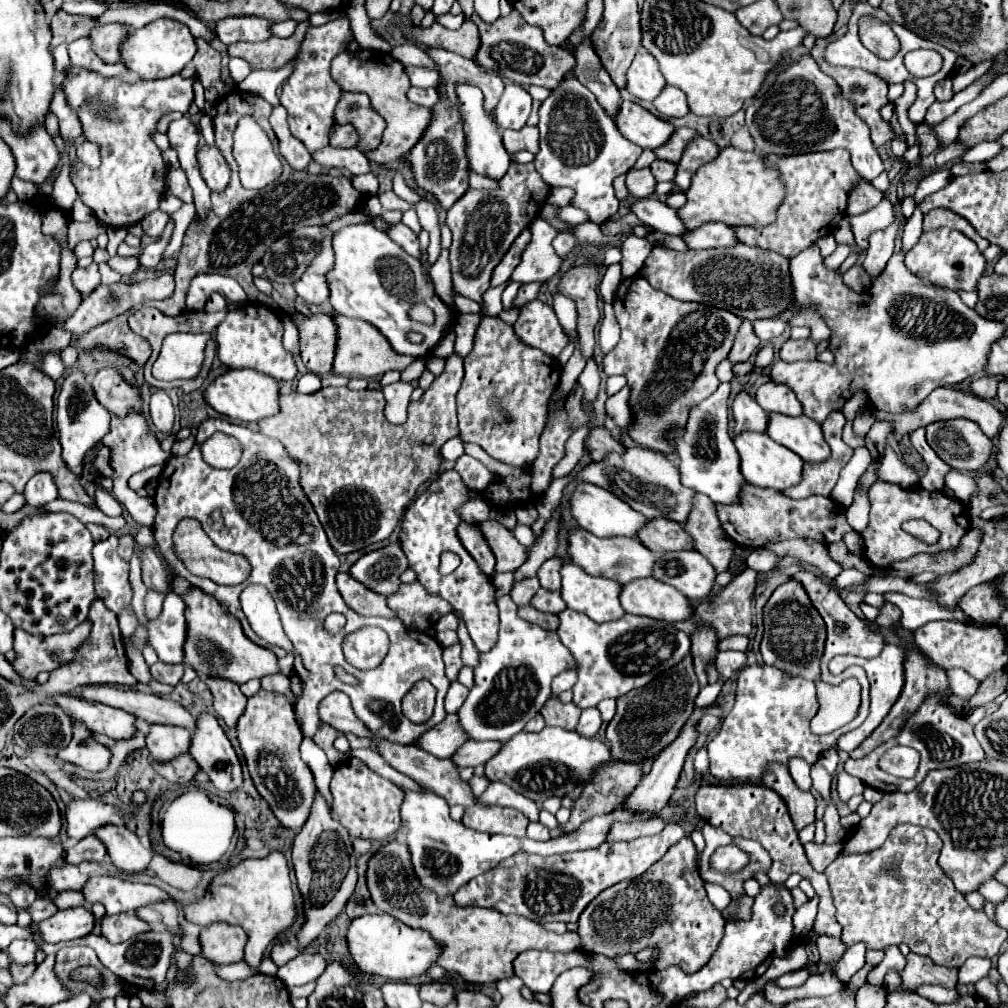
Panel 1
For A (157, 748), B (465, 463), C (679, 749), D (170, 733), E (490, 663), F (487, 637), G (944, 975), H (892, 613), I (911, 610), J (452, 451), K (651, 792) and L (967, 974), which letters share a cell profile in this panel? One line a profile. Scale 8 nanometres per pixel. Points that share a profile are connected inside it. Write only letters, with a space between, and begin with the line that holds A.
A D
B
C K
E
F
G
H
I
J
L

